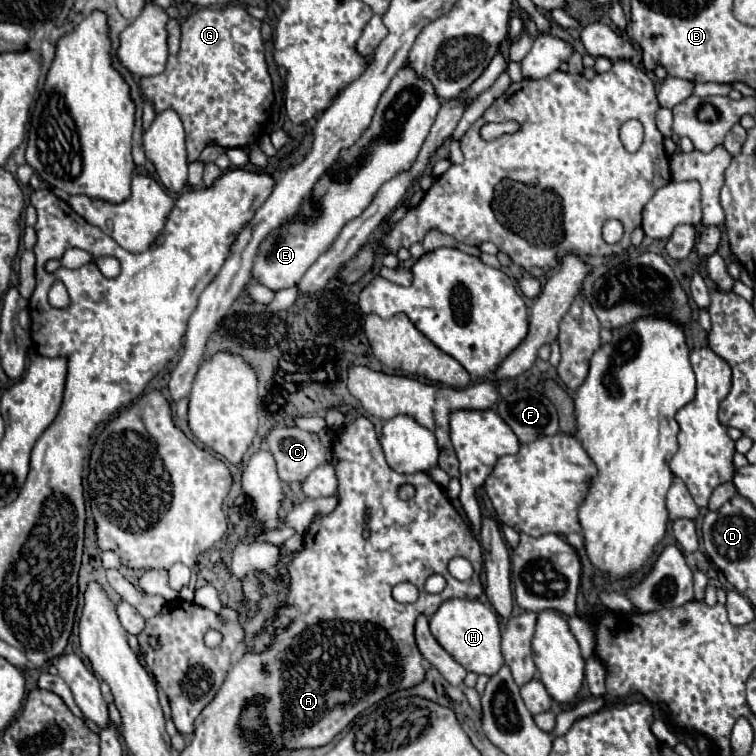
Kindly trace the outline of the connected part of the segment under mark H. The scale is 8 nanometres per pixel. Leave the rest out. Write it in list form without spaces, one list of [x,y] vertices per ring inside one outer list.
[[[447,600],[429,620],[435,640],[469,672],[493,676],[503,666],[501,626],[497,612],[479,600]]]

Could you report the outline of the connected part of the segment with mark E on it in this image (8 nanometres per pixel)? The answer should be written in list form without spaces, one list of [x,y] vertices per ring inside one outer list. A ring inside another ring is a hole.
[[[401,68],[393,76],[389,88],[383,92],[373,122],[365,130],[361,140],[357,140],[353,148],[341,152],[339,162],[317,182],[311,196],[301,204],[297,216],[287,220],[281,228],[277,228],[277,232],[271,232],[261,242],[253,262],[253,278],[271,290],[295,286],[307,272],[307,268],[337,238],[341,228],[369,206],[379,186],[411,166],[429,134],[439,108],[441,100],[435,96],[433,86],[427,80],[417,78],[411,68]],[[313,198],[321,202],[321,214],[317,220],[307,220],[303,224],[303,216],[309,218],[313,214]]]

